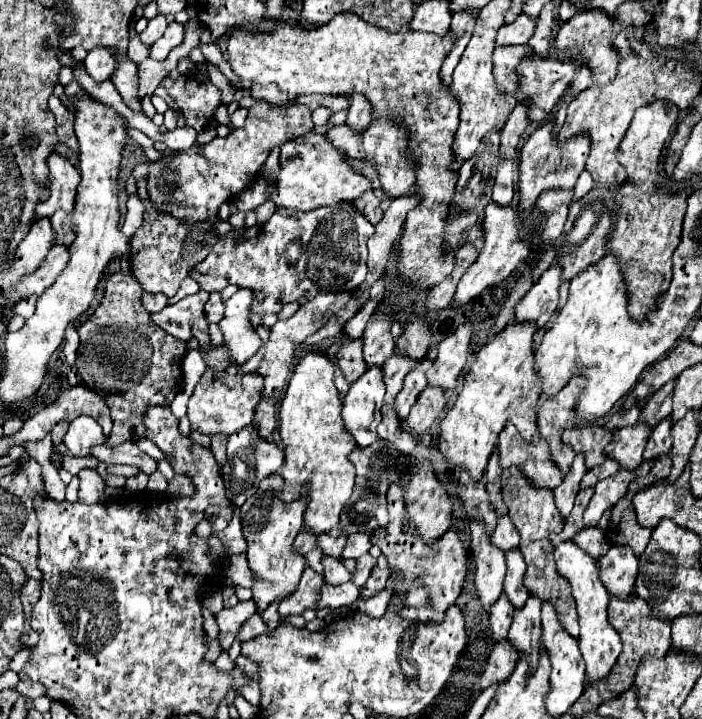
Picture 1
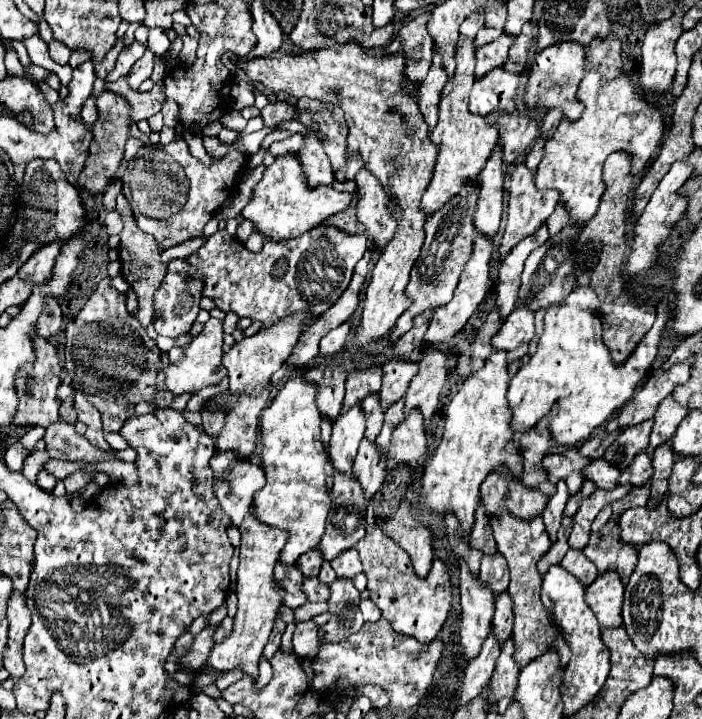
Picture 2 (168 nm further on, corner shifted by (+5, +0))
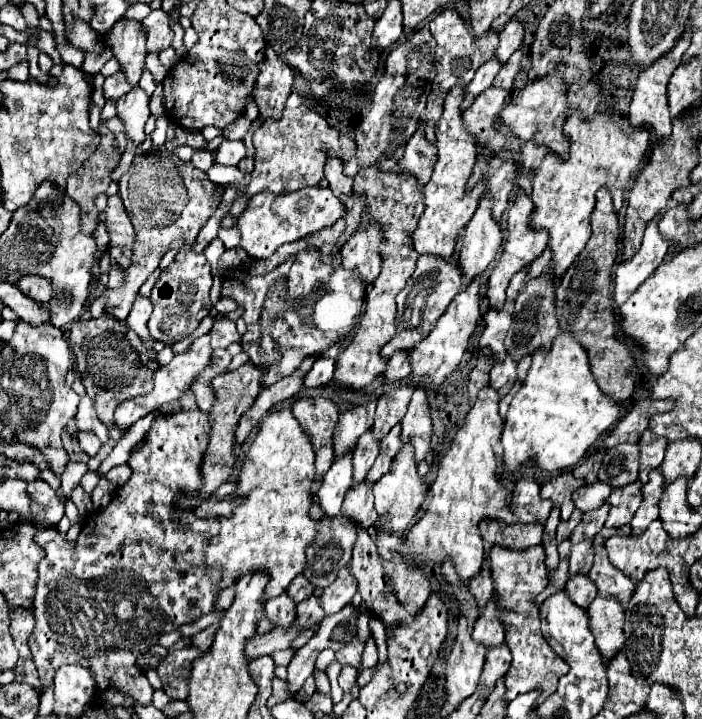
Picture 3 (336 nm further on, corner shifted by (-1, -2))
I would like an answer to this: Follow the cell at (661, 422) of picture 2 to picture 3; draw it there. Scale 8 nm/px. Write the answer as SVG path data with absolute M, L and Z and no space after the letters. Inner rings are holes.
M650 429L644 431L642 439L640 439L640 449L642 449L642 459L640 459L640 475L638 479L642 483L648 481L648 473L656 467L660 467L662 459L664 459L664 451L668 447L668 439L666 437L656 437L652 435Z

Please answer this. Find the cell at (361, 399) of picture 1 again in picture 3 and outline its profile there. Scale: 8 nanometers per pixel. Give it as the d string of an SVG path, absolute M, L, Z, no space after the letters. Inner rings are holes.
M354 451L344 453L342 457L334 459L330 469L324 475L324 483L318 489L318 499L322 505L322 511L330 517L340 515L340 507L344 501L344 495L348 487L352 485L352 455Z

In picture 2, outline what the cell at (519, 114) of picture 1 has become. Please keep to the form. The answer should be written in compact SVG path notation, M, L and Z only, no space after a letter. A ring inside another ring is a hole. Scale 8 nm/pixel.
M496 147L484 171L480 173L480 195L474 213L474 229L478 235L492 239L500 227L502 217L502 197L504 197L504 177L502 177L502 149Z

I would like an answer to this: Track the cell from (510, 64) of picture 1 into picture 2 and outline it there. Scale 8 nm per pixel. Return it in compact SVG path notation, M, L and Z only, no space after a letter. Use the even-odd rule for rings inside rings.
M502 67L492 69L486 77L478 79L470 91L470 113L490 115L494 111L510 113L516 109L516 91L520 85L518 73L508 73Z

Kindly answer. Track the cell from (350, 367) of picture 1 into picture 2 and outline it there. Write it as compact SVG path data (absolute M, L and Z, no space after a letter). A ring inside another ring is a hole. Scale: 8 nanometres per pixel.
M316 367L308 369L306 377L318 385L318 411L324 419L334 423L344 401L344 381L346 371L342 367Z

